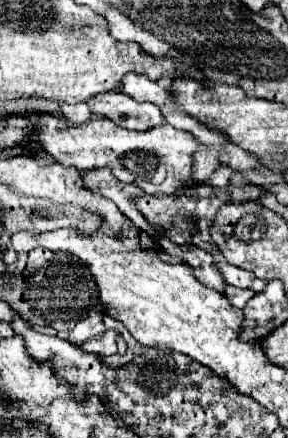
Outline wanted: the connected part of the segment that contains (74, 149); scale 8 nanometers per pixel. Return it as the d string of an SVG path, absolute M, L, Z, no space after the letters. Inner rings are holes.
M44 115L36 121L36 129L40 129L38 141L42 149L48 151L64 167L88 171L92 167L104 167L106 163L110 163L114 175L120 181L134 181L142 189L148 183L164 183L164 189L160 189L160 193L168 195L176 193L182 183L190 183L192 153L196 151L198 143L190 133L178 131L168 123L146 131L130 131L120 129L116 123L106 119L90 119L78 127L70 123L66 117Z

